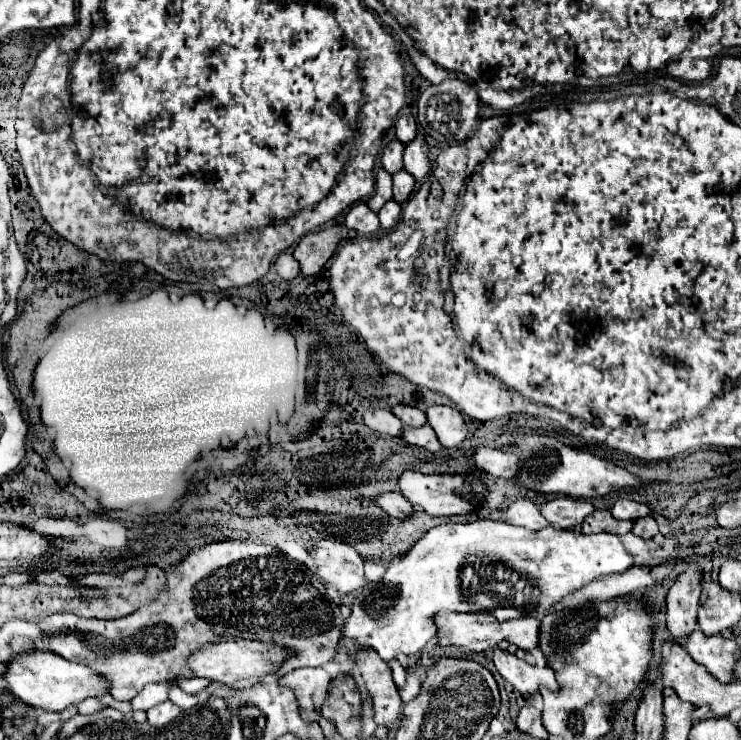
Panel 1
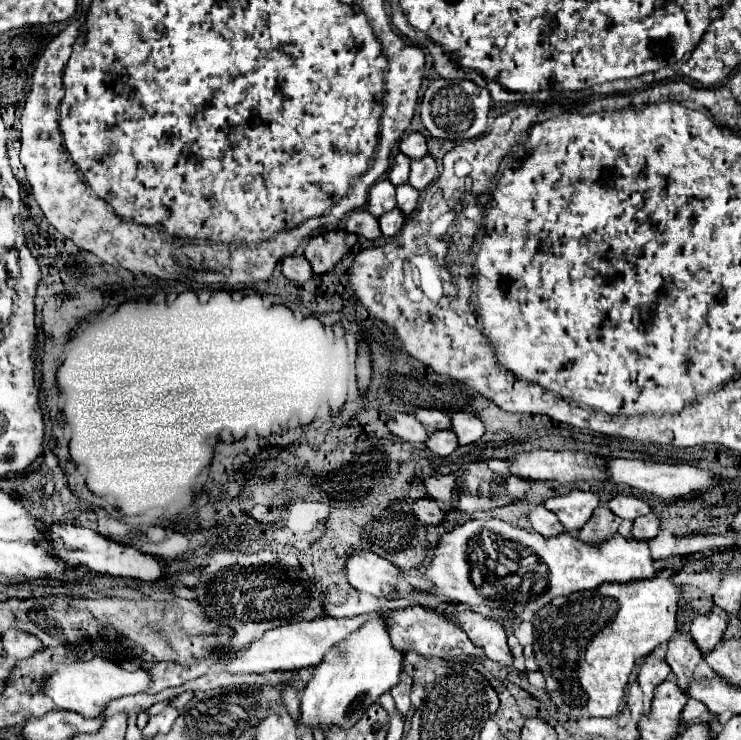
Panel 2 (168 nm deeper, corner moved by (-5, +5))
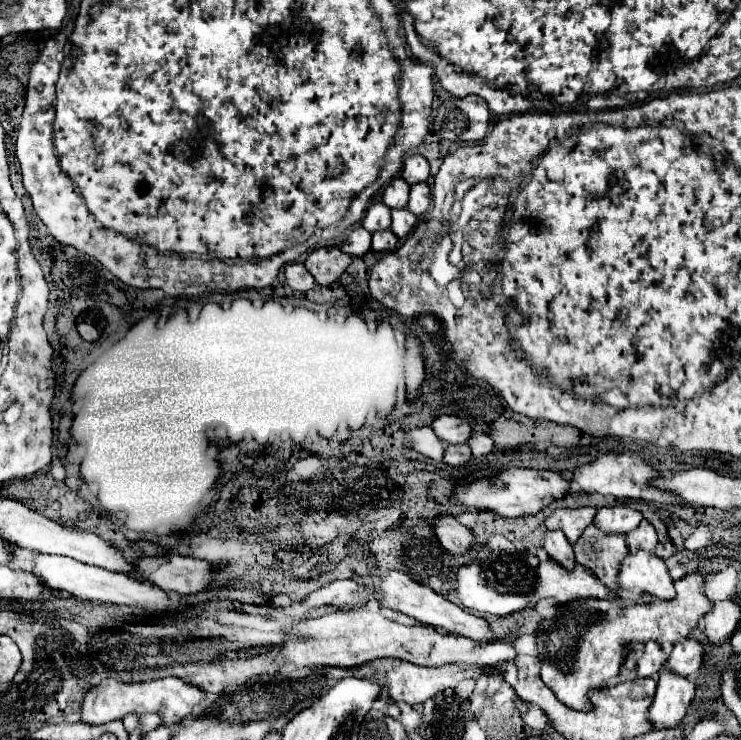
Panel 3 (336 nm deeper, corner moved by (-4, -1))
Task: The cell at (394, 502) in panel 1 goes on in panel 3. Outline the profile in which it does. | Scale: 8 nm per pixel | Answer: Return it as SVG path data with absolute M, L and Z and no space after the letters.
M440 516L434 520L434 532L440 544L452 554L464 554L474 544L474 534L470 528L462 526L454 516Z

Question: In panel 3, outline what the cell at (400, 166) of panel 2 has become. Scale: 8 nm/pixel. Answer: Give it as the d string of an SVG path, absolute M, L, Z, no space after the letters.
M396 176L392 180L392 184L384 190L382 202L386 206L390 206L390 210L394 210L394 208L406 208L406 204L408 204L408 192L410 192L410 186L404 182L402 176Z

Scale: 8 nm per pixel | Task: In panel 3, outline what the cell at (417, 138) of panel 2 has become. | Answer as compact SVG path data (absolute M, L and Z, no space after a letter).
M412 154L404 160L404 168L402 168L402 178L412 186L412 184L420 184L426 182L430 176L430 166L428 160L424 156Z

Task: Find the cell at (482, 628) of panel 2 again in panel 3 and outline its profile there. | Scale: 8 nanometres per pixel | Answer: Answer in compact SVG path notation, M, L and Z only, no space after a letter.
M388 570L384 576L378 578L378 588L384 592L384 600L382 600L382 608L390 608L390 610L398 610L406 616L416 618L422 624L434 626L434 628L444 628L452 634L458 636L466 636L472 640L480 640L480 642L488 642L488 640L496 640L496 636L492 634L490 626L486 620L482 620L480 616L474 616L470 612L464 612L460 606L452 604L450 600L446 600L442 594L430 590L428 586L422 586L418 582L414 582L408 574L404 572L396 572L396 570Z

